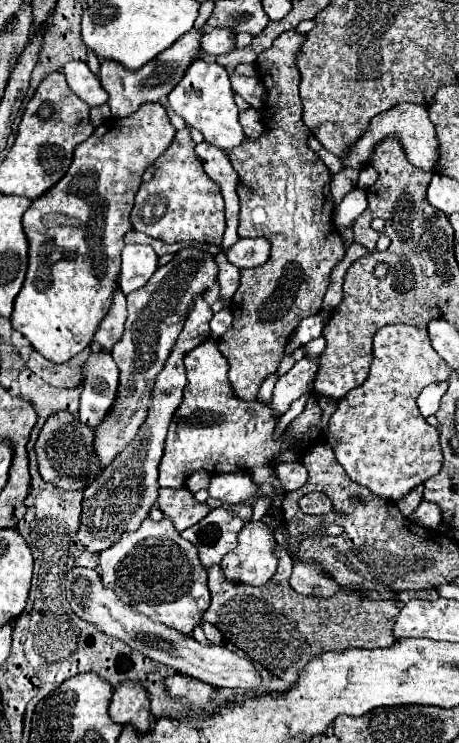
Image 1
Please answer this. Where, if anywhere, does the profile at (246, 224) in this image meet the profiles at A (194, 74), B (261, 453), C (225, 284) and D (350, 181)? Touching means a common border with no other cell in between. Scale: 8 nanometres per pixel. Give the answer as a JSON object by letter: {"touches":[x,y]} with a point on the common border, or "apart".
{"A":{"touches":[237,146]},"B":{"touches":[228,375]},"C":{"touches":[236,289]},"D":{"touches":[330,192]}}

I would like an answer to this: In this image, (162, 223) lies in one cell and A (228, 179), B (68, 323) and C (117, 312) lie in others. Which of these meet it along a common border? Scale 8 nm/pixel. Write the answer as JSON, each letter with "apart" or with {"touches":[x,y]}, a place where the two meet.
{"A":{"touches":[218,186]},"B":{"touches":[133,205]},"C":"apart"}

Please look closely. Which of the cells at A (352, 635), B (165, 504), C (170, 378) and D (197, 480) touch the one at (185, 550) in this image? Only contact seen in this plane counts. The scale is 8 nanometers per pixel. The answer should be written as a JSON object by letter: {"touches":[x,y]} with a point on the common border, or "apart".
{"A":{"touches":[209,596]},"B":{"touches":[173,524]},"C":{"touches":[123,534]},"D":"apart"}

